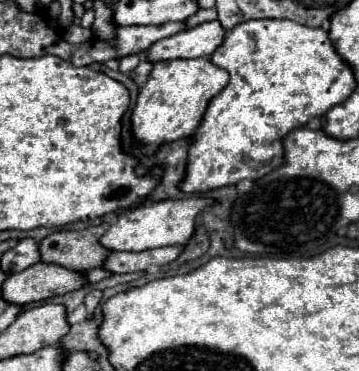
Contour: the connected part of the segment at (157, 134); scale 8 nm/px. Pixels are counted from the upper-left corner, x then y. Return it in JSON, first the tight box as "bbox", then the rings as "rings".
{"bbox":[132,59,228,155],"rings":[[[176,59],[176,61],[160,61],[154,65],[146,85],[142,87],[142,91],[138,93],[136,99],[136,107],[132,109],[132,135],[136,139],[138,149],[144,155],[152,155],[156,153],[164,143],[172,143],[178,139],[186,139],[192,137],[196,127],[202,121],[202,115],[210,103],[212,97],[216,97],[228,83],[228,73],[216,65],[210,63],[210,59]]]}

